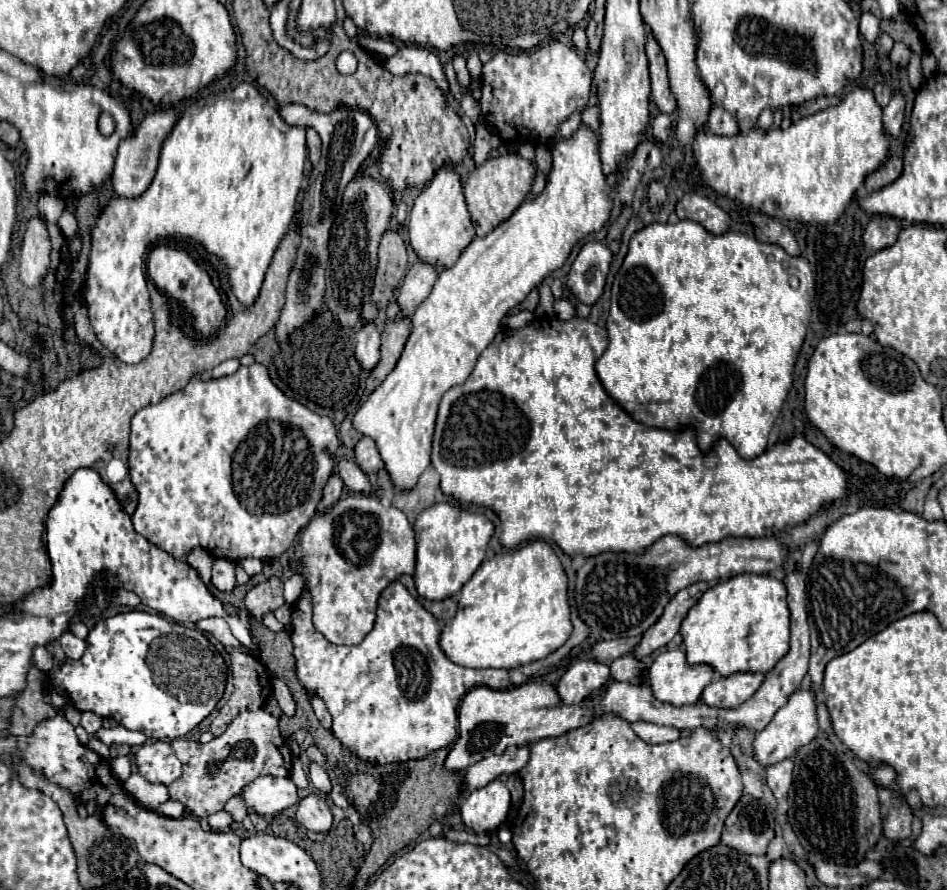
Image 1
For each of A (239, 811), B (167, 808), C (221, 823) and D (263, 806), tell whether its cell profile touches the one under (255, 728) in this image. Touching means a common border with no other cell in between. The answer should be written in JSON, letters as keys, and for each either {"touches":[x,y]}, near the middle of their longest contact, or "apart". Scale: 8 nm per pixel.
{"A":{"touches":[229,799]},"B":{"touches":[181,802]},"C":{"touches":[214,812]},"D":{"touches":[262,776]}}

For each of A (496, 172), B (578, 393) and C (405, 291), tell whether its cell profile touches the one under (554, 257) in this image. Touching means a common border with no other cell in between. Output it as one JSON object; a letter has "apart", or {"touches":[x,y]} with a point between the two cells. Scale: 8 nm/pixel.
{"A":{"touches":[501,221]},"B":{"touches":[454,386]},"C":{"touches":[427,295]}}

